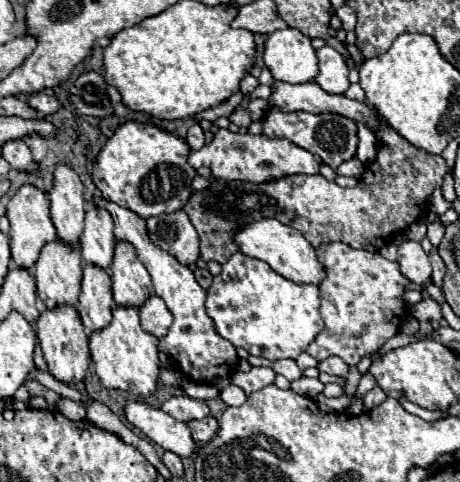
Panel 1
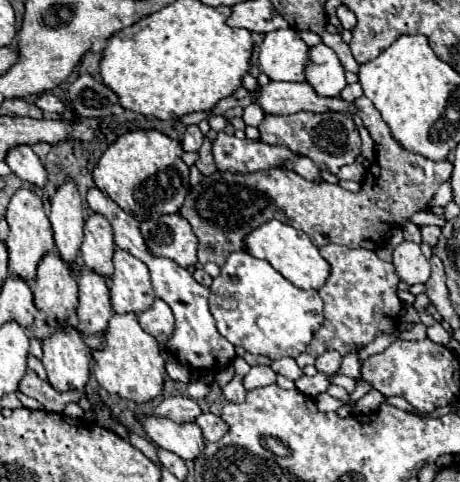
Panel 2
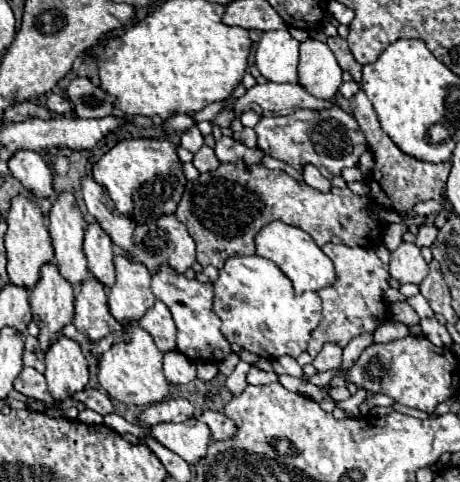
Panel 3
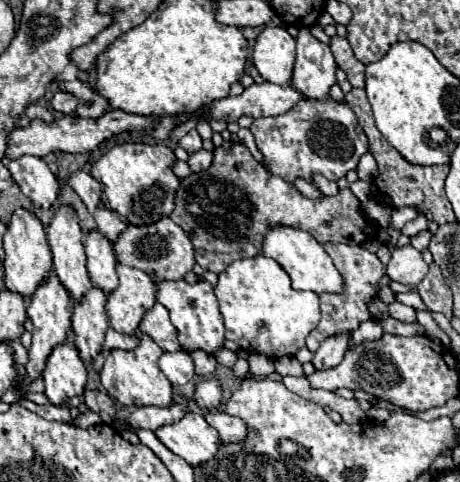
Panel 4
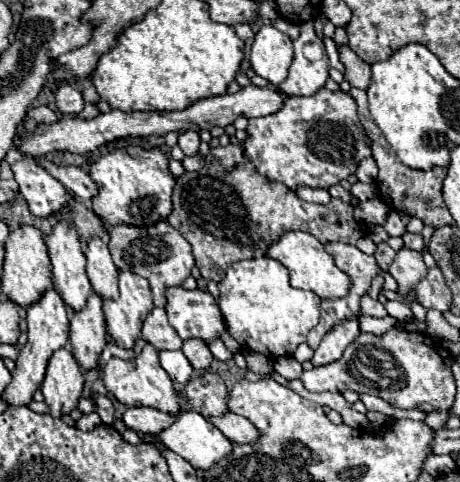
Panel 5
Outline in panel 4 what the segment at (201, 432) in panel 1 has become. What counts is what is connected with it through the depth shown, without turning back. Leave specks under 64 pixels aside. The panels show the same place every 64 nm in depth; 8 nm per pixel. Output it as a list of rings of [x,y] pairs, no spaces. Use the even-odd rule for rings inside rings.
[[[204,412],[204,420],[220,434],[222,442],[236,442],[244,440],[246,428],[240,418],[228,416],[226,412]]]

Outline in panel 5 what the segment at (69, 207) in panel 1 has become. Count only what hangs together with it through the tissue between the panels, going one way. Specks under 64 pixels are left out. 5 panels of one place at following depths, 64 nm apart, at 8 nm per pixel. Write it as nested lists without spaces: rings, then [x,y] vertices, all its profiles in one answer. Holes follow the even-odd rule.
[[[60,220],[50,236],[46,236],[46,246],[48,246],[48,254],[52,260],[52,274],[54,274],[54,288],[62,294],[64,302],[72,308],[72,310],[80,310],[84,308],[88,296],[92,294],[92,286],[90,280],[86,276],[86,256],[82,252],[82,244],[80,244],[80,236],[76,232],[76,226],[70,220]]]

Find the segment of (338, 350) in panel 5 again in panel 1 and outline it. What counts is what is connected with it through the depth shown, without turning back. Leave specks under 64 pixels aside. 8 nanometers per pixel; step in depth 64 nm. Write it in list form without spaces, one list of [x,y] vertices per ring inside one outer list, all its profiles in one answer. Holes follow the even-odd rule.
[[[330,356],[330,358],[326,358],[326,360],[322,360],[322,362],[318,364],[318,370],[320,370],[320,372],[328,372],[328,374],[332,374],[332,376],[346,378],[348,372],[350,372],[350,366],[348,366],[342,358]]]

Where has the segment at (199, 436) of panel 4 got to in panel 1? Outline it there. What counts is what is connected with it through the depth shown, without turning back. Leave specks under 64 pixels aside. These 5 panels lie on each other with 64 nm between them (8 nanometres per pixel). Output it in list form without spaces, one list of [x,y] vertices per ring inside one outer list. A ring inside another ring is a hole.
[[[126,402],[124,412],[128,422],[138,428],[152,442],[164,450],[172,450],[178,456],[190,456],[196,450],[192,432],[184,422],[174,420],[160,408],[154,408],[146,402]]]

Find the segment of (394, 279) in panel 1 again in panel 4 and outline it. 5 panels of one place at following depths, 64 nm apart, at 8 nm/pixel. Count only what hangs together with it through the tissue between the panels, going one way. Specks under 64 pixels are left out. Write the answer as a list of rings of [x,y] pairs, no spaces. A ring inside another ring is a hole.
[[[326,242],[324,250],[328,252],[328,256],[334,260],[334,266],[338,268],[338,272],[344,278],[344,290],[340,294],[320,294],[320,310],[322,310],[322,320],[316,326],[316,330],[310,332],[306,346],[310,352],[316,352],[318,346],[330,338],[330,336],[338,336],[338,334],[350,334],[354,332],[362,322],[366,320],[374,320],[374,316],[368,310],[368,304],[378,296],[378,282],[380,278],[386,274],[386,266],[378,260],[378,256],[374,252],[368,252],[362,246],[346,246],[346,244],[332,244]]]

